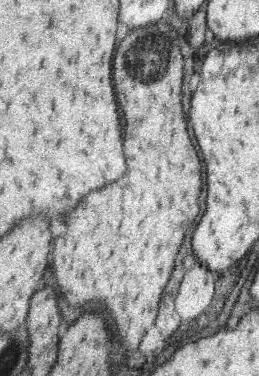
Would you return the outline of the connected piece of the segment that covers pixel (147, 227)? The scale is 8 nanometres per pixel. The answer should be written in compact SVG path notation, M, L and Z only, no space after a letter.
M160 20L130 32L128 38L119 44L114 57L114 88L126 118L124 144L128 154L126 160L132 170L116 182L106 185L106 188L86 196L86 200L82 200L82 204L70 212L70 234L62 234L60 238L64 240L56 238L54 252L51 252L49 272L52 277L58 276L57 284L60 284L60 294L66 304L84 304L83 311L90 308L108 310L110 318L114 320L118 340L125 350L138 348L142 336L156 322L162 295L172 278L176 259L186 241L185 235L202 212L202 160L190 138L182 104L184 54L180 50L180 39L180 32L172 24Z

